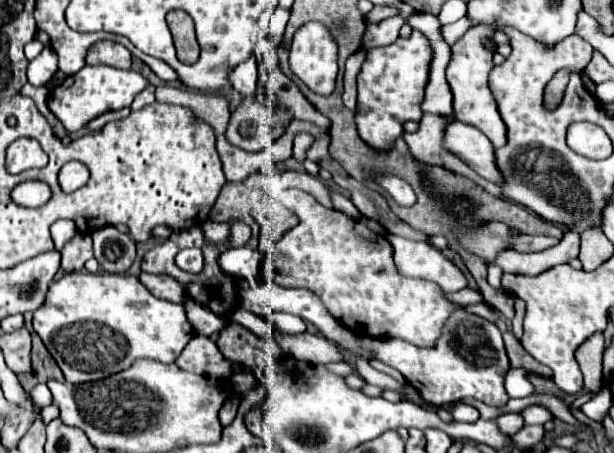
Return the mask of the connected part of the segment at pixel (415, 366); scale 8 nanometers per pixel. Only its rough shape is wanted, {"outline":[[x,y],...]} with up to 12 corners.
{"outline":[[457,309],[433,347],[373,341],[425,401],[509,401],[491,321]]}

